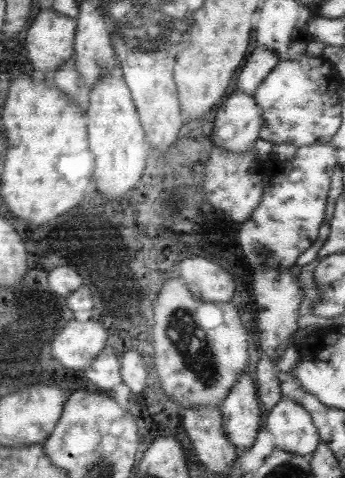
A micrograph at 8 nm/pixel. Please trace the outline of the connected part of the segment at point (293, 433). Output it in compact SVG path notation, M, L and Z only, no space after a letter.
M282 396L273 406L267 427L275 437L275 446L291 454L310 456L321 442L309 412L289 397Z

